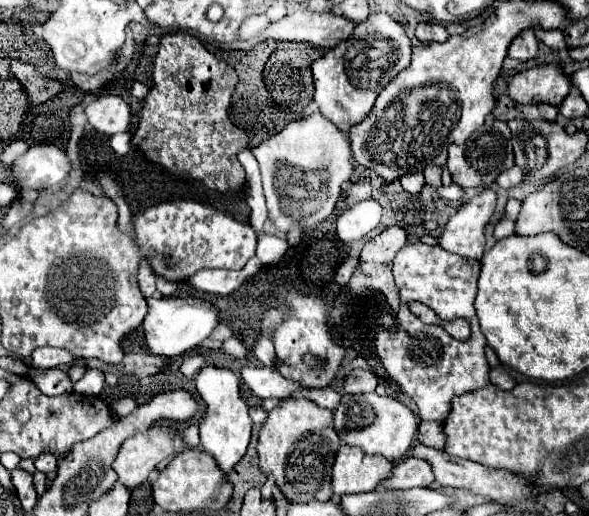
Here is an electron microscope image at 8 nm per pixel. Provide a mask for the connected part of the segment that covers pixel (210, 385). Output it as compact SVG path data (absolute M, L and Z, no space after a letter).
M203 367L197 375L197 391L207 403L207 417L199 425L201 445L209 455L215 457L219 469L223 469L225 475L229 475L247 451L251 439L251 425L253 425L247 413L247 405L239 395L239 377L229 369Z

